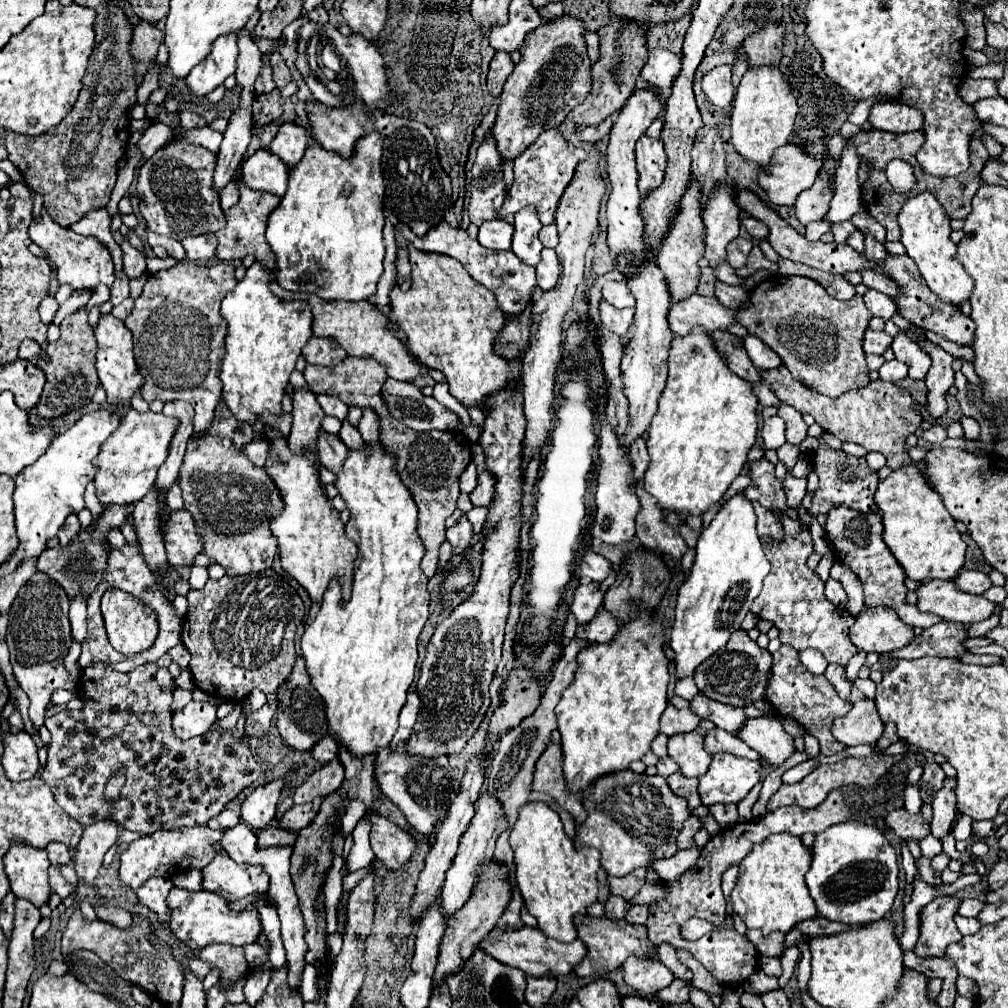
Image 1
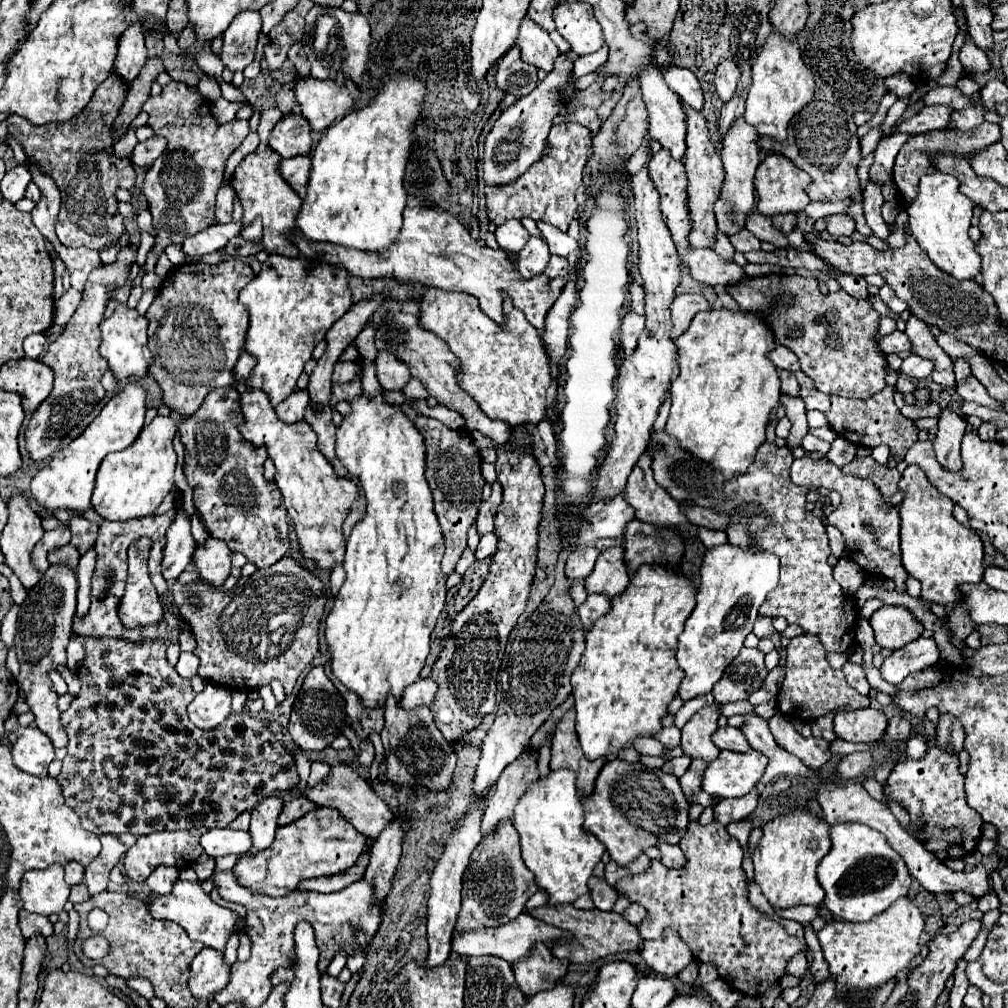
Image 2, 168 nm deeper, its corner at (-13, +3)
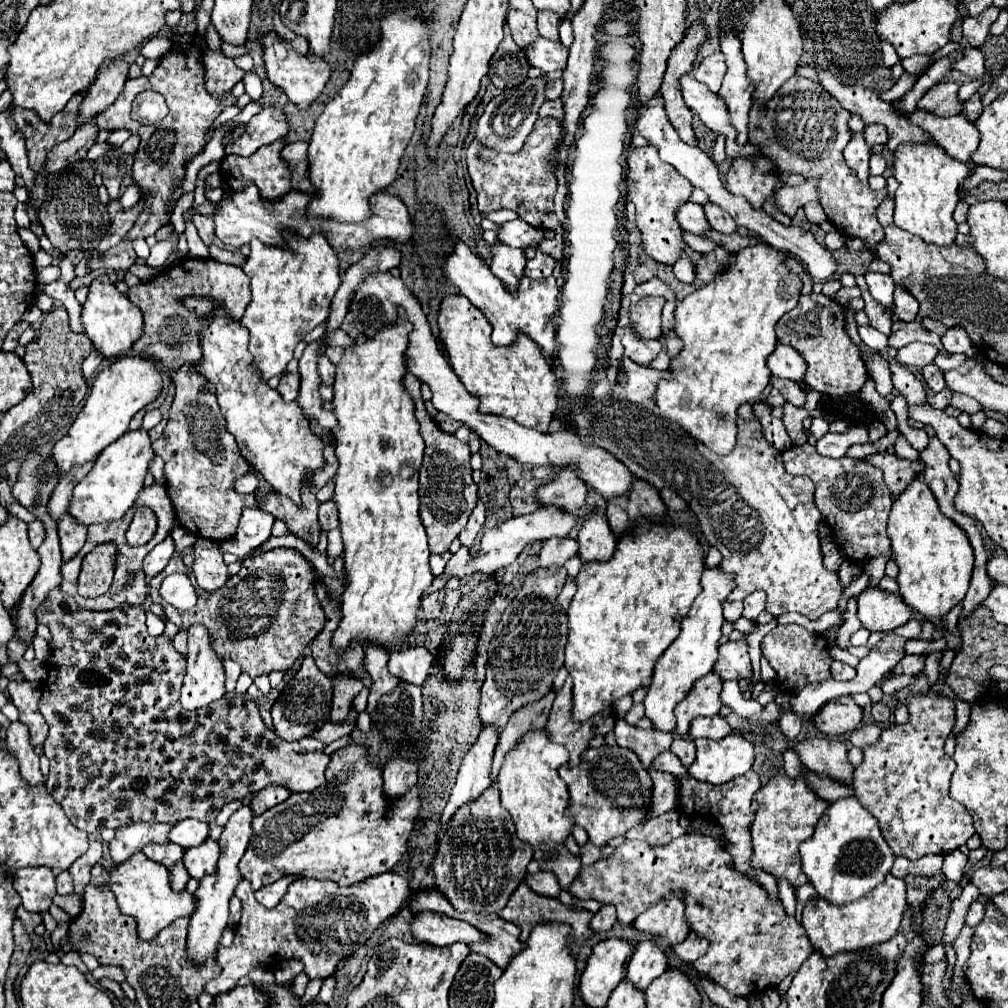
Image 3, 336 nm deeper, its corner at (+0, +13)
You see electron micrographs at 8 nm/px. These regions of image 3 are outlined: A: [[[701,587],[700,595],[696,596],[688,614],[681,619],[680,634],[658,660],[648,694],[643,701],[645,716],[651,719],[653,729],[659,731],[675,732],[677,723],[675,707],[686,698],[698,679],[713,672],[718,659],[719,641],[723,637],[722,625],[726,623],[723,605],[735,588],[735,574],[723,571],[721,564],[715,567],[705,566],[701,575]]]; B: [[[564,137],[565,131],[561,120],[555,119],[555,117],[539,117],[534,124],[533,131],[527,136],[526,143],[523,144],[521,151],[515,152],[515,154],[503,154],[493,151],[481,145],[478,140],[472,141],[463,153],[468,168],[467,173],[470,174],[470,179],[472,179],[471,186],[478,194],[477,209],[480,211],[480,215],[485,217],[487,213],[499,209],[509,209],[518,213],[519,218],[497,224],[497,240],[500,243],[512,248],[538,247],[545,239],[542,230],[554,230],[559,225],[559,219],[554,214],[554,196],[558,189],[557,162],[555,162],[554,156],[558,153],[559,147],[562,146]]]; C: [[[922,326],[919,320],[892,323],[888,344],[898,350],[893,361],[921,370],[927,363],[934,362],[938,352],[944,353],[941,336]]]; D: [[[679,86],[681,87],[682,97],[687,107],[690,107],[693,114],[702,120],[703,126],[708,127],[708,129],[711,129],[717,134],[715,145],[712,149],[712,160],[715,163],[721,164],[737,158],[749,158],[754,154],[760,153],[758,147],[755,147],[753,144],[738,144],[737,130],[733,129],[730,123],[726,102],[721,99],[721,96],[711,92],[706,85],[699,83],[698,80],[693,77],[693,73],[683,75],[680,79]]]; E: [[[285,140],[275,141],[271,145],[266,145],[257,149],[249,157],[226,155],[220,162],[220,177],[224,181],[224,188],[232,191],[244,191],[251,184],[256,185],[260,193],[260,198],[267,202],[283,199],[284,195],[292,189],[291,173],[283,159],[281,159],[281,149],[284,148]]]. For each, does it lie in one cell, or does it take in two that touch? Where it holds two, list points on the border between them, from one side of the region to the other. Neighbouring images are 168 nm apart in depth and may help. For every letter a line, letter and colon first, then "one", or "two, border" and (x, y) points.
A: one
B: two, border (519, 218), (530, 224), (541, 230)
C: two, border (897, 349), (904, 344), (921, 341), (932, 344), (939, 351)
D: two, border (717, 134), (719, 133), (725, 139), (725, 152), (731, 159)
E: one

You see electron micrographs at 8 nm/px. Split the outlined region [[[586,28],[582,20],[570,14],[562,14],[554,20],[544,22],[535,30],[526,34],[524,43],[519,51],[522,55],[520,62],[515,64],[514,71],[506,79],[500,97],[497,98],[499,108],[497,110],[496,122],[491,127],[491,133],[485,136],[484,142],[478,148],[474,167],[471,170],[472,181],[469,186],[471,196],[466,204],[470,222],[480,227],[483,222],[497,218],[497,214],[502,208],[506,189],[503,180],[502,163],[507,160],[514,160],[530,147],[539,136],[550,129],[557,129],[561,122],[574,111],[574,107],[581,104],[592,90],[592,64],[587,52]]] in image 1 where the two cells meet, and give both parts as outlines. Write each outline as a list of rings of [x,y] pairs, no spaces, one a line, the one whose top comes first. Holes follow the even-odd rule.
[[[562,14],[561,16],[558,16],[558,18],[554,18],[554,20],[540,24],[538,28],[526,34],[524,43],[522,43],[522,46],[519,49],[522,58],[520,58],[520,62],[515,64],[514,71],[512,71],[512,74],[510,74],[508,79],[506,79],[506,83],[504,83],[500,97],[497,98],[497,102],[499,103],[499,108],[497,110],[498,115],[496,116],[494,126],[492,126],[490,130],[491,139],[495,140],[495,148],[497,148],[499,155],[502,156],[503,162],[506,162],[507,160],[516,161],[518,156],[521,156],[522,152],[525,152],[526,148],[530,147],[530,144],[535,142],[536,139],[543,134],[543,132],[549,131],[550,129],[556,130],[557,126],[560,126],[561,122],[574,111],[574,107],[580,105],[581,102],[586,99],[586,96],[590,94],[592,90],[591,70],[593,62],[590,60],[587,52],[587,44],[585,39],[586,32],[587,30],[582,20],[578,20],[576,16],[570,16],[570,14]]]
[[[491,133],[485,136],[478,148],[474,167],[471,170],[472,181],[469,186],[471,196],[466,204],[470,222],[480,227],[483,222],[497,218],[502,208],[506,189],[502,172],[502,156],[495,148]]]

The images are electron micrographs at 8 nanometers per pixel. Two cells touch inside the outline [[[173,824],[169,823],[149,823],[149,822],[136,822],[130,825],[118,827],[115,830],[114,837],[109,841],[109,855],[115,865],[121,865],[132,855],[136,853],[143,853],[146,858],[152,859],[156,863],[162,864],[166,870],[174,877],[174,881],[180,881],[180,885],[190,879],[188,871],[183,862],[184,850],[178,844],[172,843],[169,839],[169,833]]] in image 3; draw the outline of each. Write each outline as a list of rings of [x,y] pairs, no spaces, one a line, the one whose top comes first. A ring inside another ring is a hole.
[[[136,822],[118,827],[109,841],[109,855],[115,865],[121,865],[145,845],[171,843],[169,833],[173,824]]]
[[[176,843],[149,844],[142,848],[141,853],[146,858],[152,859],[156,863],[162,864],[166,870],[174,877],[174,881],[180,881],[180,885],[190,879],[188,871],[183,862],[184,850]]]

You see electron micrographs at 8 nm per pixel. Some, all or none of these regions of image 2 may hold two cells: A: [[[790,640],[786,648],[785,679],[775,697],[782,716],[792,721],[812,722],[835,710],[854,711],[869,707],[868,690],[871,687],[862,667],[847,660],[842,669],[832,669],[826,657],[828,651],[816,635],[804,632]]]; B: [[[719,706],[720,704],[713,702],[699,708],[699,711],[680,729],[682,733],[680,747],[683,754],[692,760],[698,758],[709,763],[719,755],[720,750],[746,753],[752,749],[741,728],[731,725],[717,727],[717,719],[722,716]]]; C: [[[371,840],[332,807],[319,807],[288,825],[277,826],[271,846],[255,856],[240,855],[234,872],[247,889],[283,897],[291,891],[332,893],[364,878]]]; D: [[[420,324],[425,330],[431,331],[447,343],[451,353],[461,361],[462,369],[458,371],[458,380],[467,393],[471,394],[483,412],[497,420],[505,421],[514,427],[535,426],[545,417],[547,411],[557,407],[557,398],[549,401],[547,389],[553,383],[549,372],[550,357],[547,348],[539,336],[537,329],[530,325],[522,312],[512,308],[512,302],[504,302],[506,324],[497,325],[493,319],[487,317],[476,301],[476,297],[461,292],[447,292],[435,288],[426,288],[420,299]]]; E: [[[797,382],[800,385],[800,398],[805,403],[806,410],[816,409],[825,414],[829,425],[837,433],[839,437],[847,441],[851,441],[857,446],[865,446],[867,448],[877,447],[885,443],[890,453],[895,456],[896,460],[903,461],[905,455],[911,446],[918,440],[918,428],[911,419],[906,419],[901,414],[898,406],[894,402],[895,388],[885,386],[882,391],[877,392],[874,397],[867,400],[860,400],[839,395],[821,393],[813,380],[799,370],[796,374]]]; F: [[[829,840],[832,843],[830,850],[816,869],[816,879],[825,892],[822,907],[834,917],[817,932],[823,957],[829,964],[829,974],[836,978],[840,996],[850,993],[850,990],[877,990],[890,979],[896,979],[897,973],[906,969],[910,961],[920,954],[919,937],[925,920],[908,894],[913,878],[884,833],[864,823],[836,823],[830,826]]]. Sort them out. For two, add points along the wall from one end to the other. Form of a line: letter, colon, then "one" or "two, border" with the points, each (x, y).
A: two, border (842, 669), (846, 682), (858, 692), (867, 696)
B: two, border (718, 728), (712, 734), (711, 739), (720, 749)
C: two, border (368, 851), (366, 850), (348, 871), (307, 878), (302, 880), (296, 889)
D: one
E: one
F: two, border (908, 896), (901, 896), (877, 915), (865, 921), (853, 922), (834, 918)

